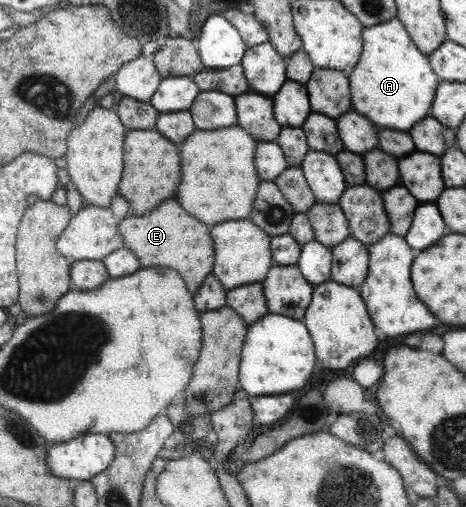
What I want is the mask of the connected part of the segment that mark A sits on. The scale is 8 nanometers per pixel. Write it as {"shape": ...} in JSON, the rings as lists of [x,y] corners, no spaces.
{"shape":[[[389,19],[383,24],[375,24],[362,29],[362,52],[359,64],[354,66],[351,74],[351,100],[355,100],[355,112],[369,116],[381,128],[389,130],[409,130],[415,122],[425,118],[427,110],[433,107],[434,95],[438,89],[437,77],[430,67],[429,56],[424,54],[410,39],[406,27],[399,19]]]}

